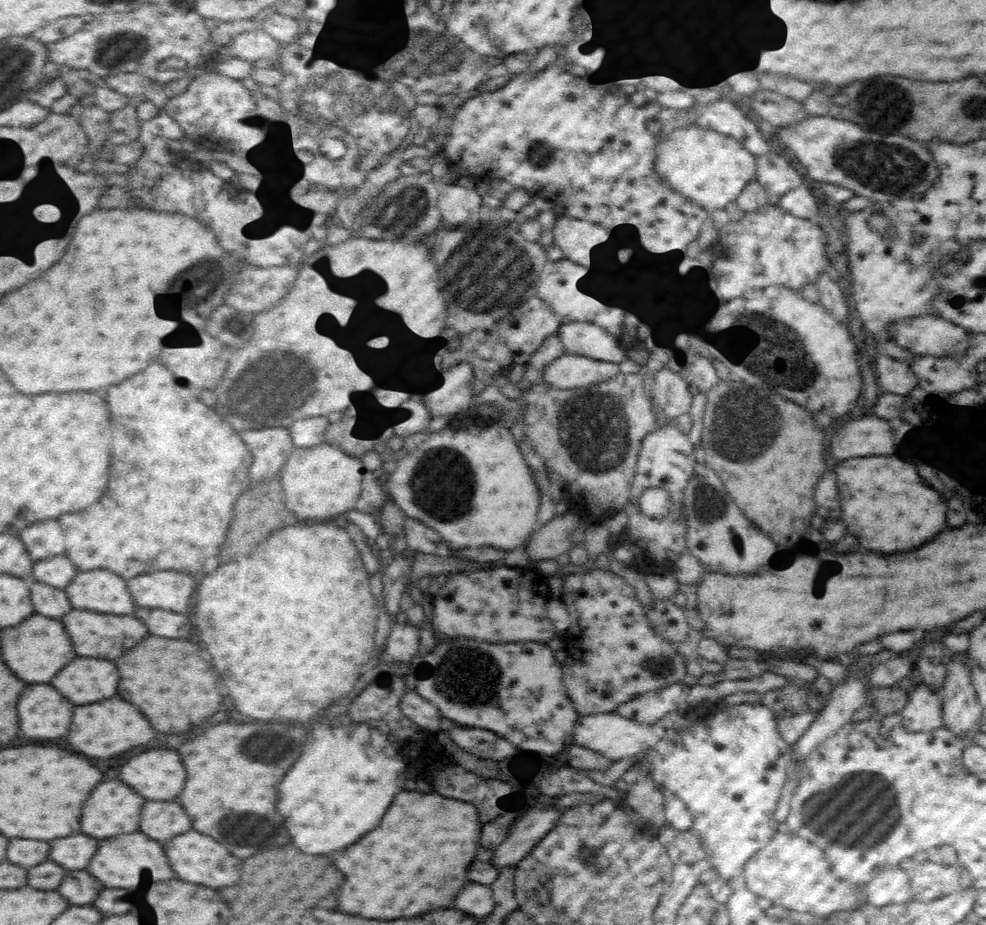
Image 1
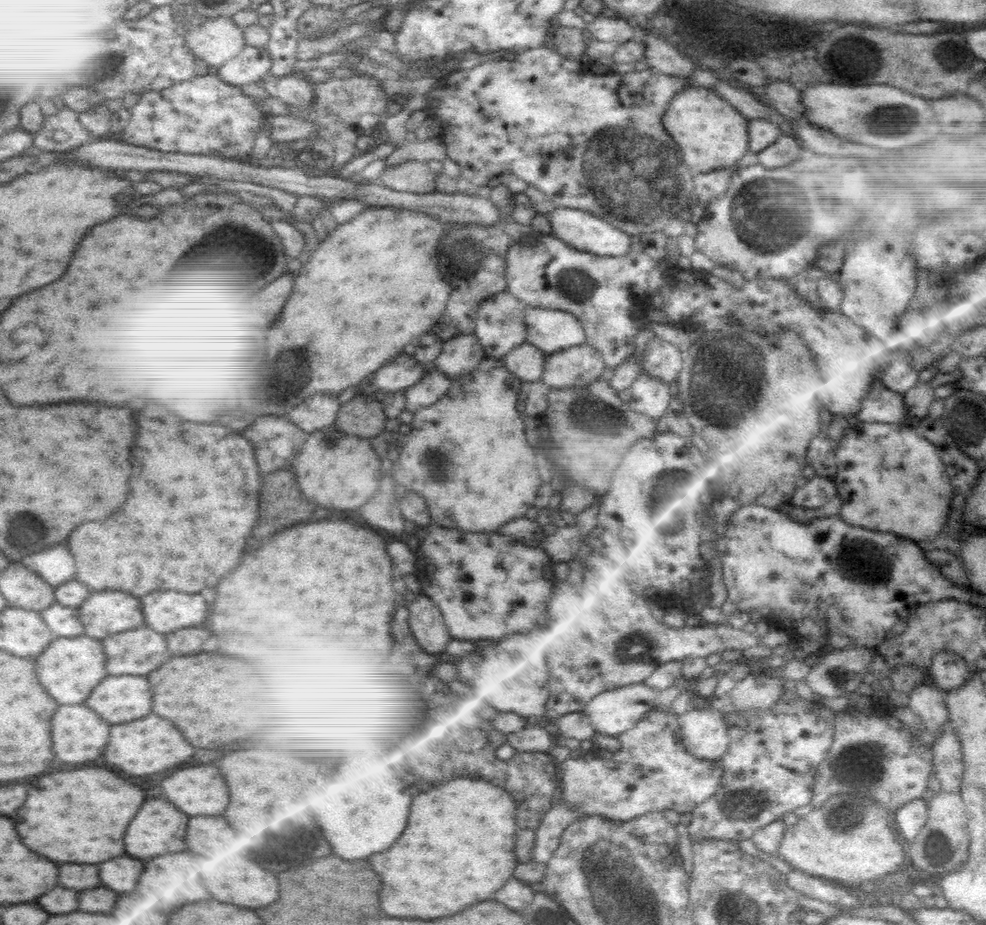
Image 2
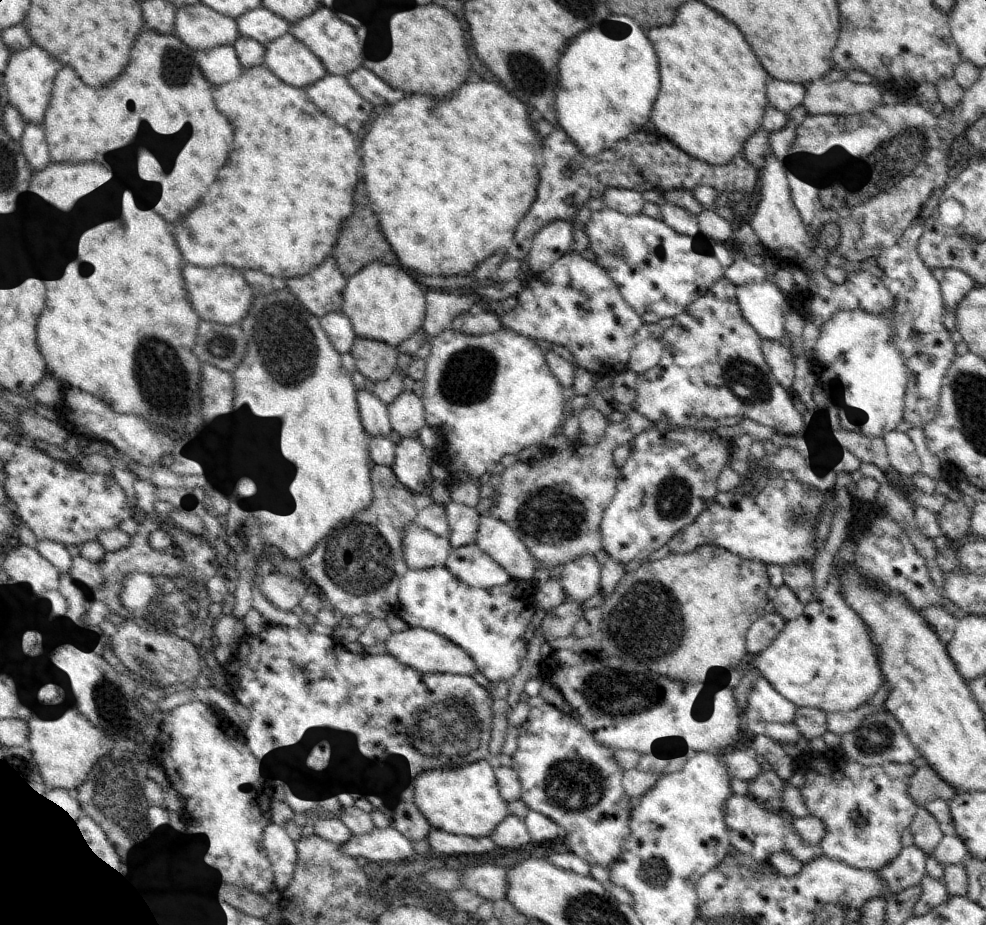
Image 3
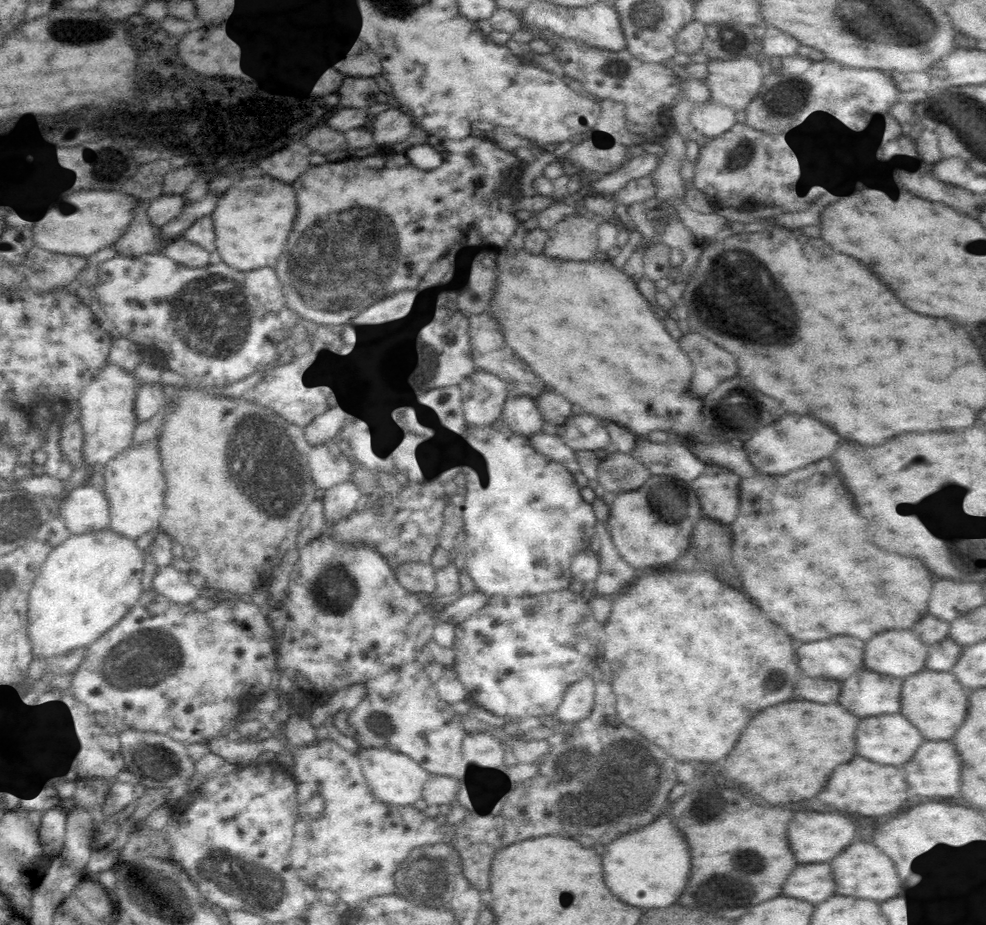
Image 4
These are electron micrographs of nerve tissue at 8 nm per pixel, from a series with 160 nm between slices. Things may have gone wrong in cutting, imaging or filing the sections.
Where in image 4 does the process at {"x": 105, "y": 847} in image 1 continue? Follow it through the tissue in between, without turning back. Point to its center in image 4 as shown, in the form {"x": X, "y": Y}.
{"x": 854, "y": 924}

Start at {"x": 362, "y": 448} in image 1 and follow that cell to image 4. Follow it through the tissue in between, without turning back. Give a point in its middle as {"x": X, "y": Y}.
{"x": 621, "y": 473}

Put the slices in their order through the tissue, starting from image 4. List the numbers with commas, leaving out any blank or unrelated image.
4, 2, 3, 1

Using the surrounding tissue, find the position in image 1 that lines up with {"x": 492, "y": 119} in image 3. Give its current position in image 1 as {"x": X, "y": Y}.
{"x": 288, "y": 687}

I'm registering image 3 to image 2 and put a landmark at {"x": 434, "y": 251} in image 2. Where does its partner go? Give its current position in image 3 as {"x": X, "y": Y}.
{"x": 334, "y": 547}

